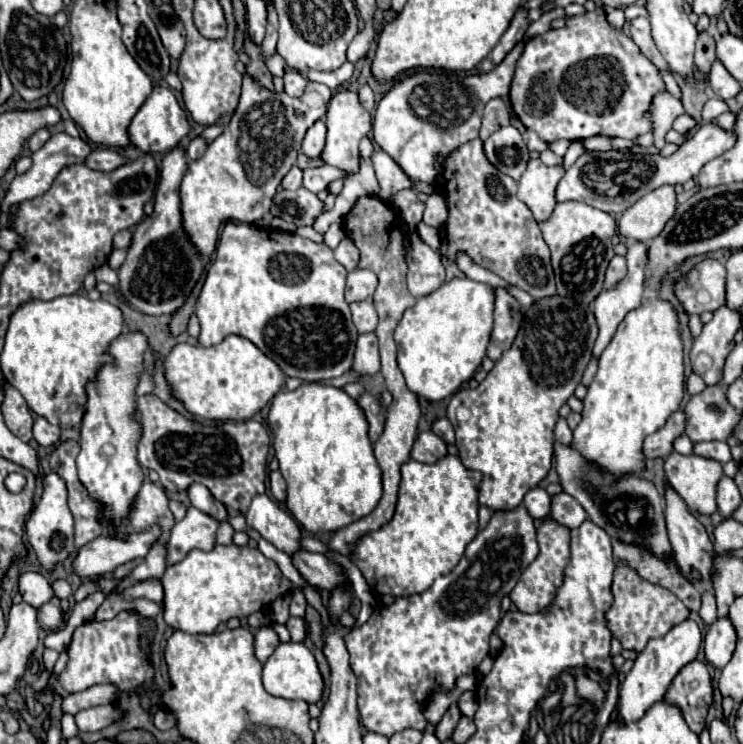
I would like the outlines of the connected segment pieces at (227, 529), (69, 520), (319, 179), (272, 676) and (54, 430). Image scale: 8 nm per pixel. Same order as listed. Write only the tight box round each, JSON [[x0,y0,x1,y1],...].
[[217,522,233,544],[25,472,73,572],[303,164,345,194],[263,642,323,704],[33,418,61,446]]

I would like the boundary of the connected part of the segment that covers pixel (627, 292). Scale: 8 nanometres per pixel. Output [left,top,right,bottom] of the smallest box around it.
[593,242,647,356]

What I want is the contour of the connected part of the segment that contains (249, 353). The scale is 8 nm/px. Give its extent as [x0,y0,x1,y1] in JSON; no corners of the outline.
[165,334,287,422]

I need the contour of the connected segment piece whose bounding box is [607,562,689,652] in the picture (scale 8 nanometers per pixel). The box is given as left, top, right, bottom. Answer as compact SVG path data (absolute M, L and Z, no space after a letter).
M623 562L617 564L615 568L613 596L615 596L615 602L607 612L607 624L611 634L619 638L623 648L629 648L629 650L641 652L651 638L663 638L673 626L687 620L689 616L687 606L673 592L669 592L667 588L649 584L647 580L641 580L635 574L635 570L631 570Z

